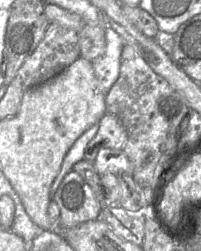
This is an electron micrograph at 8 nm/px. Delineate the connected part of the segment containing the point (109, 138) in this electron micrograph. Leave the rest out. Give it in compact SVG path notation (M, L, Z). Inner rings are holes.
M105 113L99 121L99 128L87 144L84 160L93 163L101 149L120 150L127 142L127 132L120 120L113 114Z

